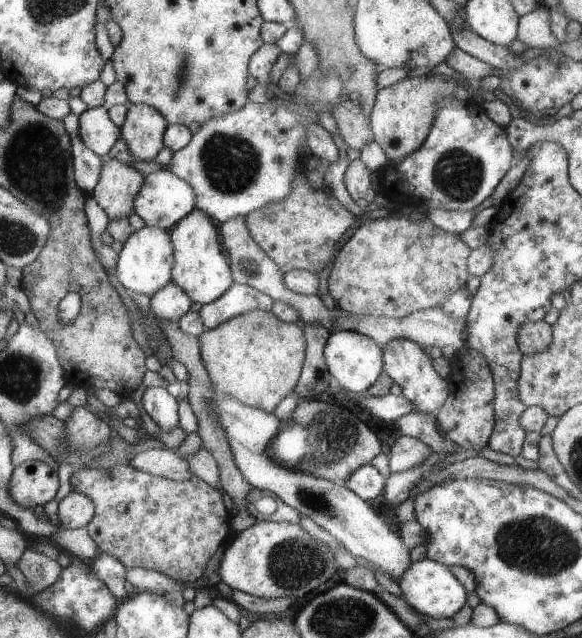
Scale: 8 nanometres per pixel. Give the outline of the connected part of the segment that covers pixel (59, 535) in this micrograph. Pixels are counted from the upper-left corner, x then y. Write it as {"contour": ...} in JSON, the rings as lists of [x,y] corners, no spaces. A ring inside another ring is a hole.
{"contour":[[[87,527],[76,530],[59,529],[50,537],[50,539],[45,539],[45,541],[53,541],[54,543],[61,545],[61,547],[68,549],[73,556],[89,563],[95,559],[101,551],[98,543],[93,541],[90,534]]]}

